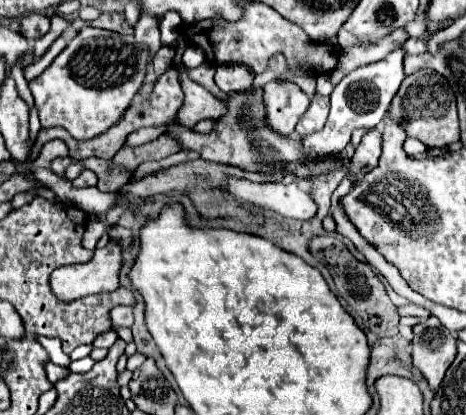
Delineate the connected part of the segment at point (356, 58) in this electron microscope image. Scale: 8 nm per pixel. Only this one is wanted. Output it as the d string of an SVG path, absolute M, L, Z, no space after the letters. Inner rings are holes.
M394 30L394 32L390 32L390 36L384 36L382 40L378 40L378 44L346 48L340 54L338 70L334 70L328 78L330 78L333 86L336 86L348 72L352 72L364 64L372 64L372 62L382 60L382 56L388 56L390 50L398 48L406 40L408 40L408 36L402 30Z

